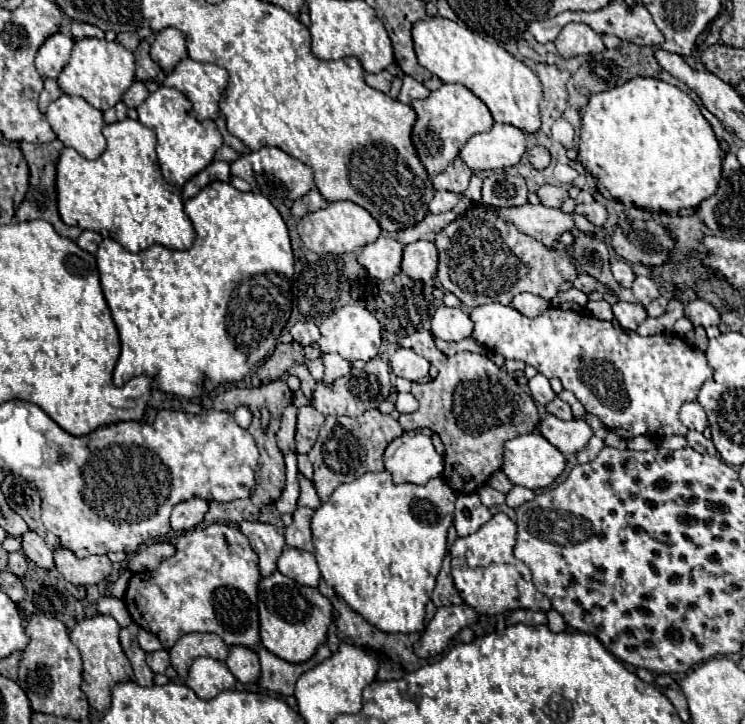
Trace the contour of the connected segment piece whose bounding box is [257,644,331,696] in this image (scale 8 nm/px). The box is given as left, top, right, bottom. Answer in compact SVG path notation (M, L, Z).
M323 644L317 650L317 654L303 664L289 664L285 660L277 658L275 654L271 654L265 648L259 648L257 654L259 654L259 660L261 660L259 684L269 692L275 692L275 694L281 694L281 696L293 696L297 678L303 672L307 672L307 670L319 666L323 660L327 660L327 656L331 656L331 650Z

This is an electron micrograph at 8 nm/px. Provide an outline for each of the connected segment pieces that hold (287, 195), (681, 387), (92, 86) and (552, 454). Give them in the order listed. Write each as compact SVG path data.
M265 146L257 152L249 152L245 156L239 156L233 164L231 164L231 172L239 178L245 180L255 180L255 184L259 186L261 194L267 198L279 198L279 200L297 200L303 198L311 188L315 188L313 182L313 170L303 164L301 160L293 158L291 154L279 150L279 148L271 148Z
M485 304L475 308L469 316L475 324L473 338L481 346L503 354L507 360L521 360L547 378L559 378L563 388L571 390L589 414L597 416L609 430L625 440L639 434L649 438L665 438L673 434L685 436L687 426L679 420L679 408L685 402L695 402L699 388L713 376L713 368L707 364L705 354L679 336L639 336L637 332L625 334L611 322L593 318L587 310L563 310L551 306L547 312L543 312L543 316L527 318L511 306Z
M83 38L75 40L69 64L59 74L59 88L69 96L81 96L97 110L113 108L135 80L135 56L119 42Z
M539 432L517 436L517 438L513 438L513 440L509 440L505 444L503 472L507 474L507 478L515 486L523 486L523 488L531 488L531 490L541 490L541 488L551 486L563 470L565 470L563 454L547 438L543 438Z

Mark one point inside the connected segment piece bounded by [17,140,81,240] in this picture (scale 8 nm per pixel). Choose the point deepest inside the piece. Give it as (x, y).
(42, 158)

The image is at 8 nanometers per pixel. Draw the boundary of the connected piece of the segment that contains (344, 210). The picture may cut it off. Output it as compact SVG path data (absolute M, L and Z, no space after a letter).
M341 200L341 202L331 202L327 208L311 212L301 218L297 232L303 240L303 244L319 254L347 254L355 252L371 242L375 242L381 236L379 222L359 204L351 200Z

